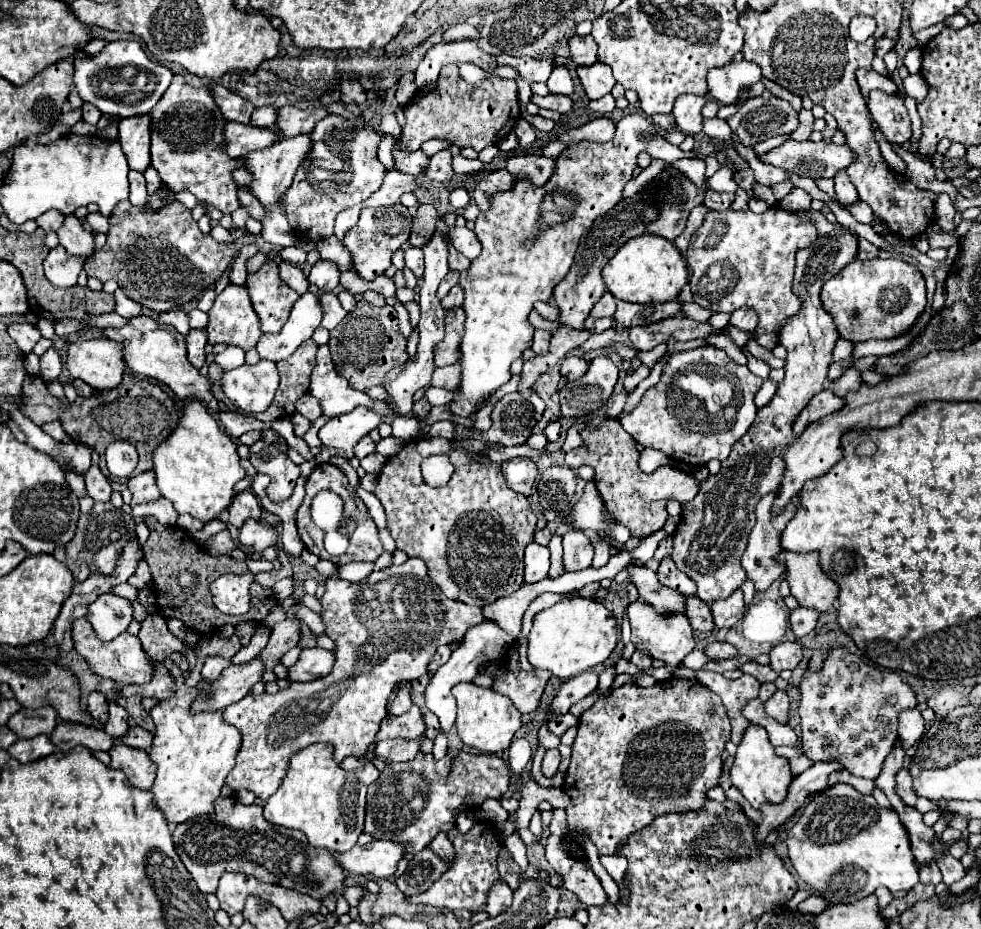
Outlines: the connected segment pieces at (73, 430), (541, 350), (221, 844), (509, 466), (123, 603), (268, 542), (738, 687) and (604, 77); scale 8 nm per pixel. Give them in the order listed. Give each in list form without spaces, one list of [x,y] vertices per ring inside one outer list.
[[[127,371],[121,385],[107,391],[93,391],[89,397],[79,395],[73,403],[69,403],[67,399],[61,401],[53,397],[39,375],[27,375],[27,379],[23,381],[21,409],[35,425],[59,421],[73,441],[81,441],[83,445],[97,449],[101,453],[101,459],[109,443],[117,439],[125,439],[133,443],[139,453],[139,467],[135,469],[135,473],[143,473],[153,469],[153,453],[157,445],[169,439],[177,423],[177,419],[173,417],[173,411],[169,411],[157,399],[159,395],[157,389],[159,387],[153,385],[149,379],[141,379],[133,371]]]
[[[537,329],[535,339],[533,339],[533,347],[531,347],[535,351],[535,355],[547,355],[549,353],[549,341],[551,341],[551,335],[547,331]]]
[[[233,795],[219,797],[211,815],[195,817],[193,821],[183,821],[177,825],[173,831],[173,843],[177,855],[195,879],[201,893],[215,893],[217,881],[225,871],[253,875],[263,883],[297,889],[315,899],[323,899],[329,893],[335,893],[341,889],[345,879],[343,869],[327,849],[309,845],[305,833],[297,829],[271,825],[265,821],[261,807],[243,805]]]
[[[517,457],[501,463],[501,469],[505,473],[505,479],[511,489],[515,489],[521,495],[531,495],[531,487],[537,477],[537,465],[531,459]]]
[[[113,593],[99,595],[89,605],[87,619],[91,621],[101,641],[113,641],[115,637],[125,633],[129,623],[133,621],[133,603]]]
[[[249,519],[241,527],[239,541],[249,551],[263,551],[263,549],[267,549],[267,547],[277,543],[277,531],[273,527],[259,525],[259,521],[255,521],[255,519]]]
[[[703,669],[697,671],[697,681],[723,699],[723,705],[727,709],[727,715],[729,715],[731,727],[733,727],[731,741],[737,745],[743,737],[743,731],[749,727],[749,721],[741,715],[741,709],[743,709],[745,701],[759,695],[761,683],[753,675],[741,675],[739,679],[729,681],[719,673],[703,671]]]
[[[599,61],[589,67],[577,67],[577,75],[579,75],[581,85],[589,99],[599,99],[599,97],[611,93],[613,85],[615,85],[615,77],[611,75],[609,65],[603,65]]]

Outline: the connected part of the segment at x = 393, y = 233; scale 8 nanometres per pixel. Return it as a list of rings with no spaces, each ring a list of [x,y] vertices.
[[[395,203],[383,211],[377,209],[363,209],[357,225],[347,231],[343,245],[353,255],[353,269],[367,281],[379,277],[385,273],[385,269],[391,265],[391,255],[401,249],[409,241],[411,233],[411,213],[403,203]]]

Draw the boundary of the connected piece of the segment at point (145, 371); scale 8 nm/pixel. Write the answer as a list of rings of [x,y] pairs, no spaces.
[[[135,317],[131,319],[129,325],[121,329],[107,327],[105,335],[109,339],[115,339],[123,343],[125,347],[125,363],[139,375],[153,377],[161,383],[165,383],[179,399],[189,401],[197,399],[203,401],[203,405],[209,411],[217,411],[217,399],[211,393],[211,381],[201,375],[201,371],[187,361],[187,345],[185,345],[185,335],[175,331],[173,327],[157,327],[157,323],[151,317]]]

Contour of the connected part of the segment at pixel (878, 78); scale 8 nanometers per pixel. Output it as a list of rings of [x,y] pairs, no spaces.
[[[857,69],[857,81],[859,81],[863,97],[867,97],[871,89],[881,89],[885,93],[897,93],[897,85],[893,83],[893,79],[883,77],[883,75],[875,73],[875,71]]]

